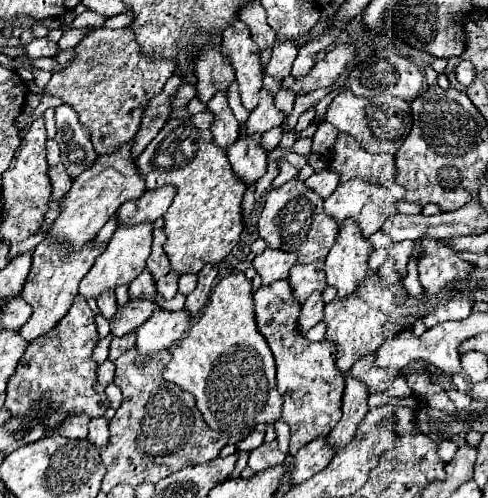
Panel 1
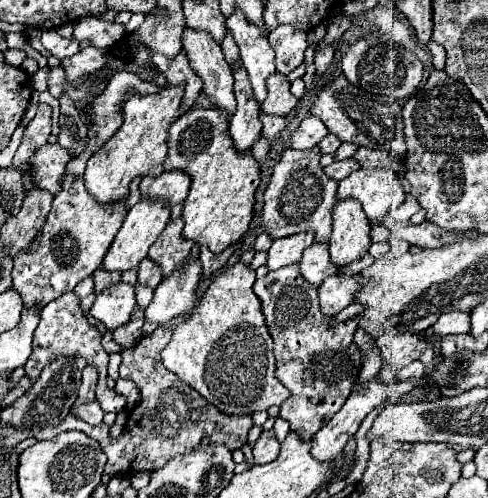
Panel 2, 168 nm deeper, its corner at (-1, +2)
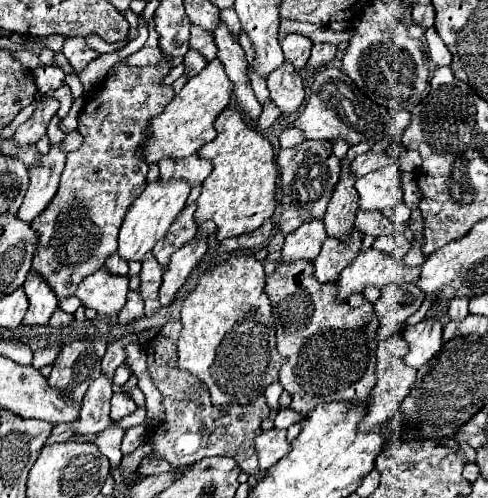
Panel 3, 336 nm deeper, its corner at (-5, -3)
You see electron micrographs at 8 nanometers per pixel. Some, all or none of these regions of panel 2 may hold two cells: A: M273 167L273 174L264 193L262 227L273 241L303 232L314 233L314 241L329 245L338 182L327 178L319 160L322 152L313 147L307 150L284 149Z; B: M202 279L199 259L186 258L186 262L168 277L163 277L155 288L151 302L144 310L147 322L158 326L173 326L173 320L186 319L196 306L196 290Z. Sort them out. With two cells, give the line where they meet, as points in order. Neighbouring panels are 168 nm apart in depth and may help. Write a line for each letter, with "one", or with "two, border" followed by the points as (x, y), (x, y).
A: one
B: one

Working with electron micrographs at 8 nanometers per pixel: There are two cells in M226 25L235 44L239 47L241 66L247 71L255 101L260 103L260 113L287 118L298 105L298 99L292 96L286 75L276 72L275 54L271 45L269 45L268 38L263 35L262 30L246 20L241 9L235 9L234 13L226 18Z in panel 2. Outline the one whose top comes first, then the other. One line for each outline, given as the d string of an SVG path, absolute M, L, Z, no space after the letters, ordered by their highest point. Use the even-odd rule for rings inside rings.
M241 9L226 18L226 25L239 47L241 66L247 71L255 101L263 103L268 94L267 78L276 73L274 50L262 30L250 24Z
M276 72L267 78L268 94L260 103L260 113L286 117L295 110L298 99L292 96L286 75Z

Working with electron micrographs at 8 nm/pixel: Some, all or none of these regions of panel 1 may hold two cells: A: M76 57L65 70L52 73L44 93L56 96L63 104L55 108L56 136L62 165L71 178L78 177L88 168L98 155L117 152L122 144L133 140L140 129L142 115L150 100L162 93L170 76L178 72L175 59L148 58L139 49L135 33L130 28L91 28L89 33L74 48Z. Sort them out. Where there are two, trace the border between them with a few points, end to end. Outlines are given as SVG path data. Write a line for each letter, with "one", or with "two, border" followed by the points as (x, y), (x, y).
A: two, border (63, 103), (67, 103), (76, 113), (79, 121), (89, 132), (91, 146), (99, 154)

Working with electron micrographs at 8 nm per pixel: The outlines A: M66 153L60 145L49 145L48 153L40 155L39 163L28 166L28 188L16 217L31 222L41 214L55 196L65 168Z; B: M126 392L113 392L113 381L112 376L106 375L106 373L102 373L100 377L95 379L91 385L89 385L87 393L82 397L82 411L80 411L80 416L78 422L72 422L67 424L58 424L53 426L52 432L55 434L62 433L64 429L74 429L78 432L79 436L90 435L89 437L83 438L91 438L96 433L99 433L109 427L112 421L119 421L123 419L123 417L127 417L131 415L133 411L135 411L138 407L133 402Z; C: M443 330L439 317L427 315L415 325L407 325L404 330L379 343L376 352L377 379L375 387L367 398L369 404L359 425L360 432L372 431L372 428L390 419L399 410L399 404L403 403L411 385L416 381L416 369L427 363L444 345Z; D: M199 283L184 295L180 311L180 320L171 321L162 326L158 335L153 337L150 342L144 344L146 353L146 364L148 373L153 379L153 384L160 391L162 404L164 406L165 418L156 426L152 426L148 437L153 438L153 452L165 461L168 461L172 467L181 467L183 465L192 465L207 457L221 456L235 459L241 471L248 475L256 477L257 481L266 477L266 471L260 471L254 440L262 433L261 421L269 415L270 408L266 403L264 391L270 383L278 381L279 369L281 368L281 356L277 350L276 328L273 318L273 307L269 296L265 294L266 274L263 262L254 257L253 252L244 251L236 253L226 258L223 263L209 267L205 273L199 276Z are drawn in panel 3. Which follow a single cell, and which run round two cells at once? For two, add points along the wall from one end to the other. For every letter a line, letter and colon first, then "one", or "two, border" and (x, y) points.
A: one
B: two, border (114, 393), (109, 401), (109, 416), (112, 420)
C: two, border (400, 331), (408, 348), (404, 360), (415, 370)
D: two, border (180, 319), (176, 363), (194, 374), (206, 386), (212, 402), (243, 404), (263, 394)

